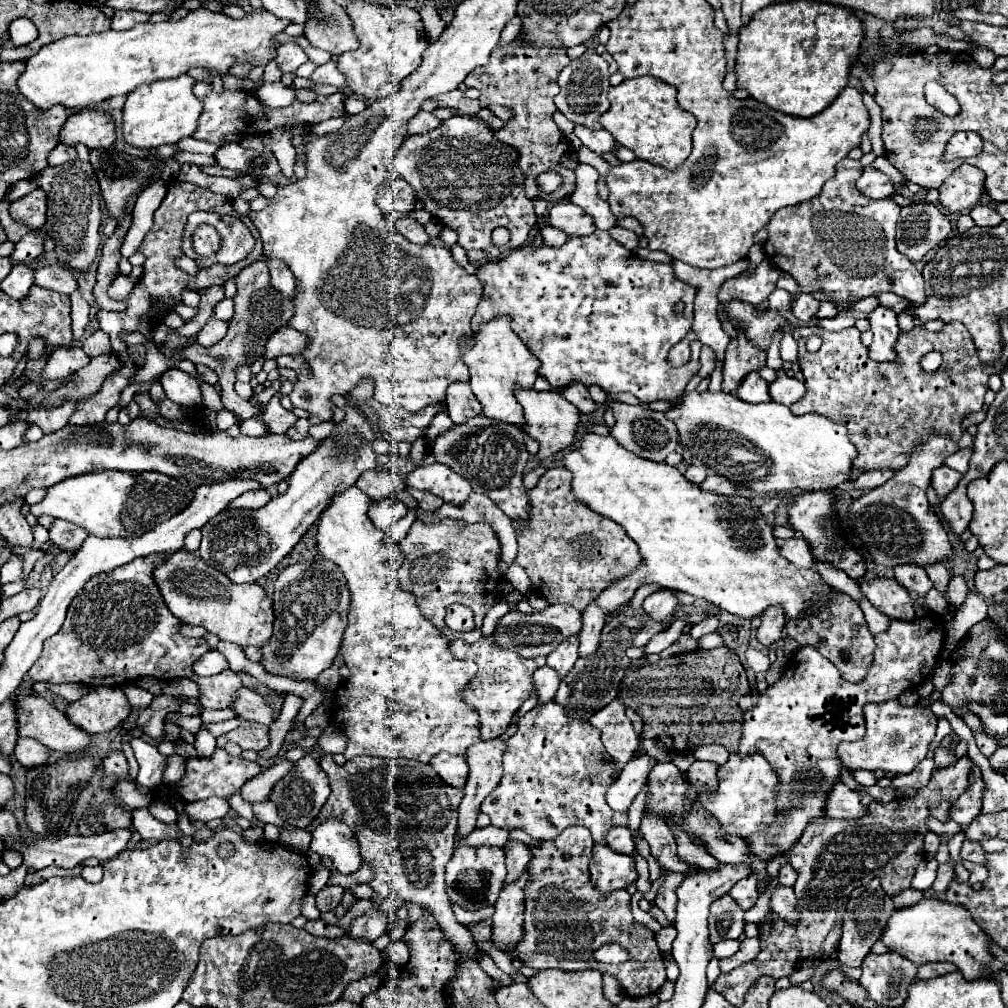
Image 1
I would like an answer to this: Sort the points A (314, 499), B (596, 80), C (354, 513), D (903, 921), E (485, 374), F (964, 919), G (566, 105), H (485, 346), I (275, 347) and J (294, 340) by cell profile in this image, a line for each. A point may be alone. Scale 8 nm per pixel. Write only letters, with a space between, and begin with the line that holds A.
A
B G
C
D F
E H
I J

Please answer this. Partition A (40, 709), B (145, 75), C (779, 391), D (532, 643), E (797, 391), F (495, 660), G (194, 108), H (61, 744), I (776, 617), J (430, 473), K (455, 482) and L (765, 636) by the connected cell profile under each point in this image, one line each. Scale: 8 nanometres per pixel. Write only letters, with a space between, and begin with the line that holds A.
A H
B
C E
D
F
G
I L
J K

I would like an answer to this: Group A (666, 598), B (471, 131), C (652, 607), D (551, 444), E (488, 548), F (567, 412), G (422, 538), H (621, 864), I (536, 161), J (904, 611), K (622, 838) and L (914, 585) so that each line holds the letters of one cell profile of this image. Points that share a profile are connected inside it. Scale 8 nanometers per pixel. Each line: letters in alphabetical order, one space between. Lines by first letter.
A C
B
D F
E G
H
I
J
K
L

